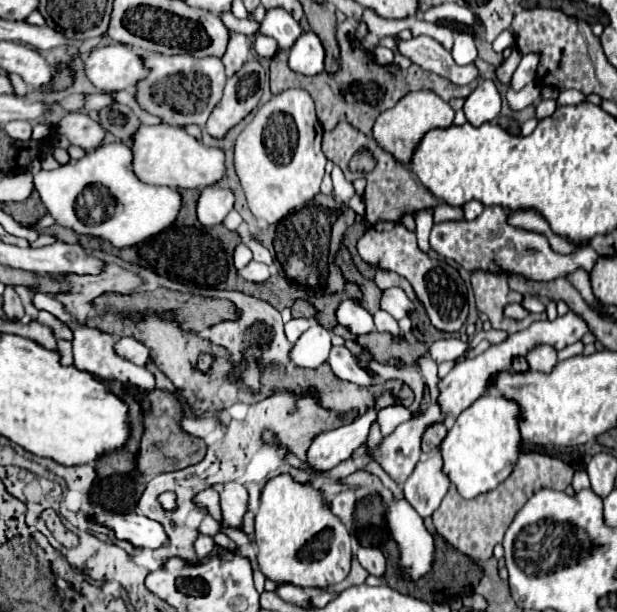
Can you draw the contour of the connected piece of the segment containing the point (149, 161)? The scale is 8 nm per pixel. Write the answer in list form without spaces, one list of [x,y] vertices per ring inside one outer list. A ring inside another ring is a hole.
[[[139,125],[139,129],[131,135],[131,151],[133,151],[133,173],[149,185],[165,185],[165,187],[181,187],[181,189],[197,189],[215,185],[225,175],[225,155],[221,149],[207,147],[199,143],[195,137],[185,133],[183,129],[169,125]]]

